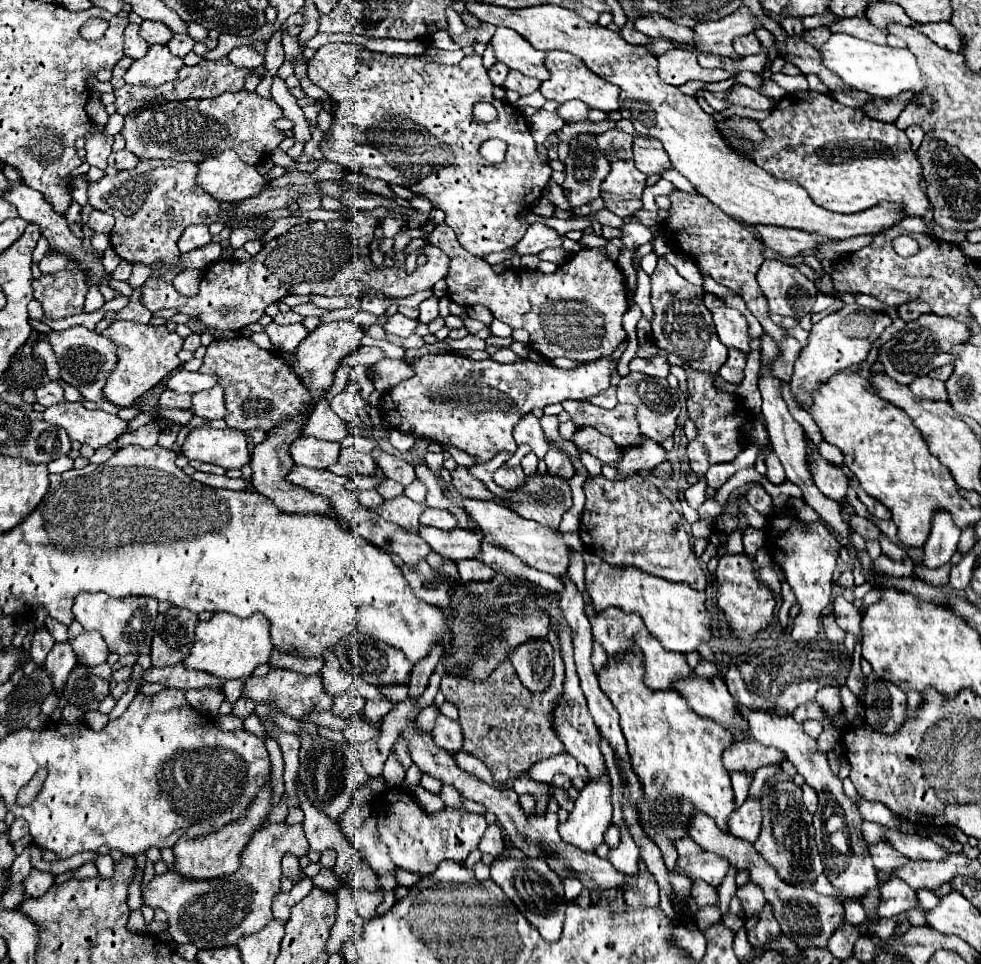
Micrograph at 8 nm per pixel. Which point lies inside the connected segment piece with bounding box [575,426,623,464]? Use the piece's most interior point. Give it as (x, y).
(597, 445)

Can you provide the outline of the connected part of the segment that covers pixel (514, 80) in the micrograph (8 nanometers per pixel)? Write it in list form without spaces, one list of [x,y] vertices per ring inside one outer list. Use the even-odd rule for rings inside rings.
[[[509,70],[507,78],[503,82],[505,90],[515,90],[515,92],[519,92],[523,96],[539,90],[539,86],[541,86],[541,82],[537,82],[535,78],[527,78],[527,76],[523,76],[523,74],[515,72],[515,70]]]

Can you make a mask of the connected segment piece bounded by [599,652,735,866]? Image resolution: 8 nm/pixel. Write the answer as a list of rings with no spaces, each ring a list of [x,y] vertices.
[[[629,652],[623,660],[609,658],[609,666],[599,674],[599,684],[621,716],[631,770],[643,790],[637,804],[639,822],[647,838],[661,850],[665,864],[673,866],[675,840],[689,836],[687,828],[695,810],[711,816],[723,832],[729,832],[727,820],[735,810],[735,796],[721,756],[733,742],[727,730],[699,718],[677,692],[649,690],[643,684],[643,674],[641,654]]]

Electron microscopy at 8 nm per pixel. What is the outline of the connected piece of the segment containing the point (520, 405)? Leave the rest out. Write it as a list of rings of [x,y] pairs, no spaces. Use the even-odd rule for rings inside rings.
[[[447,352],[447,354],[423,356],[413,368],[415,368],[415,376],[411,380],[405,380],[393,386],[393,390],[385,392],[381,416],[399,432],[425,436],[435,442],[455,446],[467,452],[469,456],[473,456],[477,464],[485,464],[503,450],[511,454],[517,450],[517,444],[513,440],[513,428],[523,414],[531,412],[533,408],[545,408],[547,404],[557,404],[563,400],[587,400],[607,390],[611,386],[609,382],[611,374],[617,370],[617,358],[615,356],[601,358],[595,362],[581,364],[573,370],[563,370],[547,362],[535,364],[531,360],[519,360],[513,364],[499,364],[493,360],[473,362],[453,352]]]

